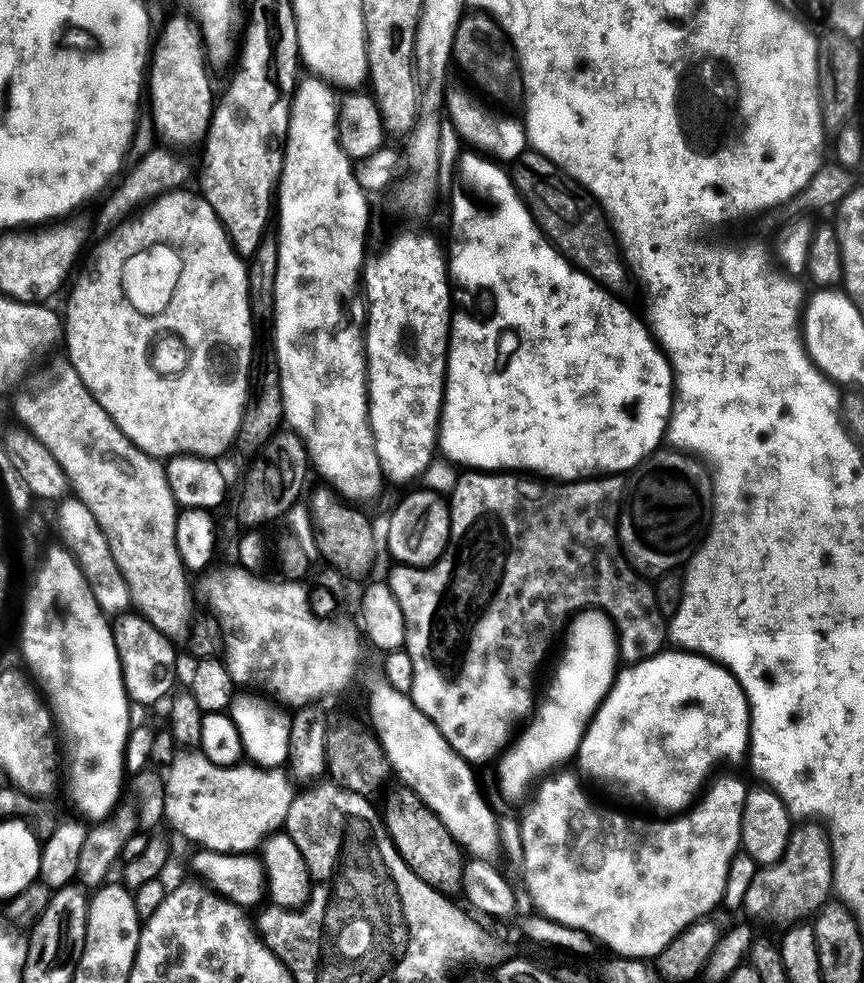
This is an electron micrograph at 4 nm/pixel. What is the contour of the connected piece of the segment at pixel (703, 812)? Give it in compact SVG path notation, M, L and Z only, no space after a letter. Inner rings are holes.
M564 774L553 775L539 785L539 788L541 787L540 794L537 796L532 809L525 814L524 825L520 828L520 844L524 847L524 878L528 882L529 894L532 895L537 906L540 907L537 909L541 915L567 928L582 930L586 934L590 934L596 939L597 945L604 947L605 944L612 951L612 954L617 957L644 962L649 958L660 956L662 950L666 950L666 946L670 946L670 942L674 942L674 938L678 938L678 934L682 934L690 925L699 924L701 920L711 917L713 915L711 912L716 907L720 908L723 905L727 875L730 874L731 863L742 852L740 843L742 838L742 814L750 791L749 785L744 785L740 780L717 779L703 793L702 799L691 810L677 815L675 818L665 819L663 821L665 824L651 824L648 820L631 820L628 816L615 816L612 812L603 812L602 809L595 808L592 805L591 798L584 793L583 786L585 787L585 785L579 775L560 775Z

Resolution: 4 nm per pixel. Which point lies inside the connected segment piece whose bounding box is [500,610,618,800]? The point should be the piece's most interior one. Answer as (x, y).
(584, 676)

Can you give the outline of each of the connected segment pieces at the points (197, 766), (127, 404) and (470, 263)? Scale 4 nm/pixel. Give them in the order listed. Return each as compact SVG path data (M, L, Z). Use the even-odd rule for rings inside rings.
M199 750L177 751L166 777L165 819L188 841L205 851L222 854L247 855L255 853L271 834L277 833L288 821L296 788L285 769L257 768L239 764L234 768L219 767Z
M181 190L167 193L151 201L143 210L136 212L135 215L138 217L138 224L140 224L140 230L136 230L136 232L134 232L134 228L132 228L132 232L126 230L126 227L130 228L130 218L111 229L105 235L108 237L97 246L96 253L92 256L92 269L89 270L88 276L82 277L76 285L74 285L75 283L71 285L71 288L73 288L72 297L68 300L68 316L66 312L67 363L82 378L86 390L90 390L90 394L98 402L98 406L102 406L102 410L106 410L106 414L110 414L110 418L114 418L118 430L122 430L122 434L126 434L126 438L130 438L134 442L134 446L138 446L138 450L142 450L147 456L156 457L161 462L167 462L174 456L201 456L203 460L219 461L220 456L226 455L231 450L232 444L234 448L234 445L240 439L240 427L242 426L244 412L248 409L248 398L252 386L252 365L254 357L257 355L258 329L252 322L252 311L250 310L248 264L245 257L238 255L232 249L232 239L229 238L228 231L222 226L218 214L214 214L210 202L206 202L203 195L197 194L195 191L193 191L194 193L188 191ZM172 242L176 242L178 246L184 246L182 248L182 258L184 258L186 270L184 270L180 288L172 290L170 300L168 300L168 310L144 312L134 304L132 296L126 290L128 264L132 260L136 260L138 256L150 254L154 250L160 250L160 248L166 250L166 248L170 248Z
M483 154L472 155L461 158L456 168L456 185L452 188L450 283L454 289L454 311L452 339L448 342L448 379L444 390L444 415L440 417L439 451L464 470L535 474L552 482L575 482L603 478L609 474L631 473L665 443L676 390L672 363L660 351L647 323L637 313L636 317L620 301L619 295L595 284L552 245L552 241L536 225L536 219L512 183L511 175L496 160Z

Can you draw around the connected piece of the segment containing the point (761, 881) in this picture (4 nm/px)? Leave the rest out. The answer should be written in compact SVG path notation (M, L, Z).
M800 826L793 831L786 846L786 854L780 861L757 871L749 890L746 891L743 911L748 912L749 918L760 924L788 930L807 921L807 916L811 917L821 907L820 896L831 897L833 892L834 862L827 833L820 826Z

